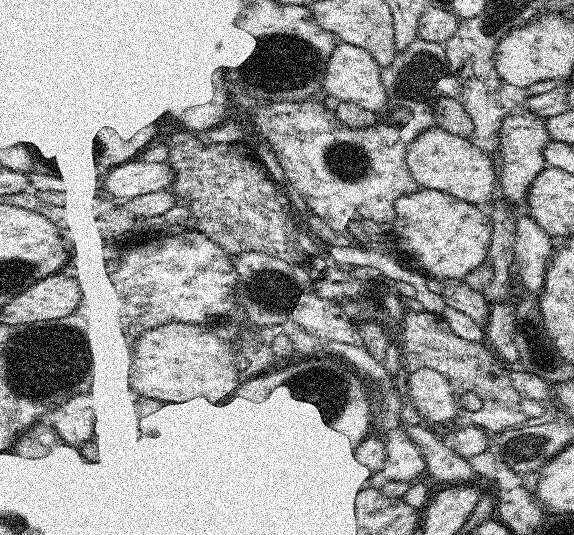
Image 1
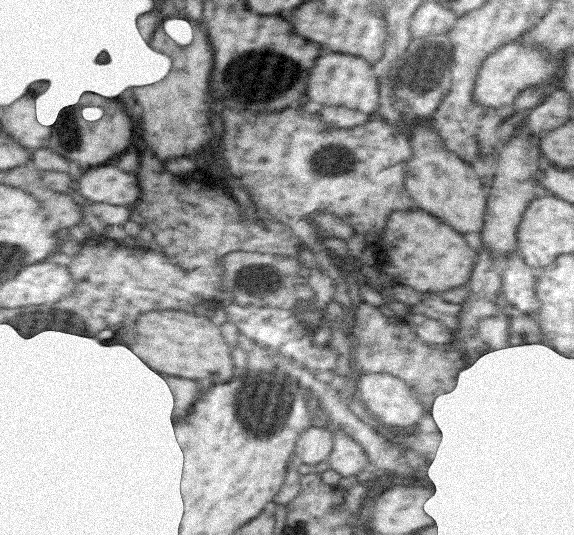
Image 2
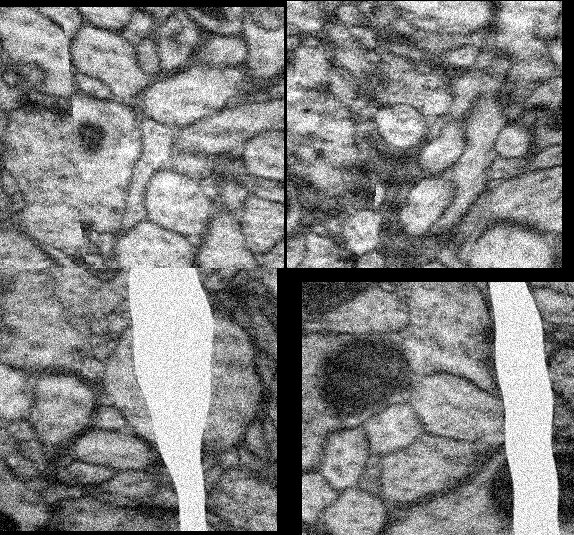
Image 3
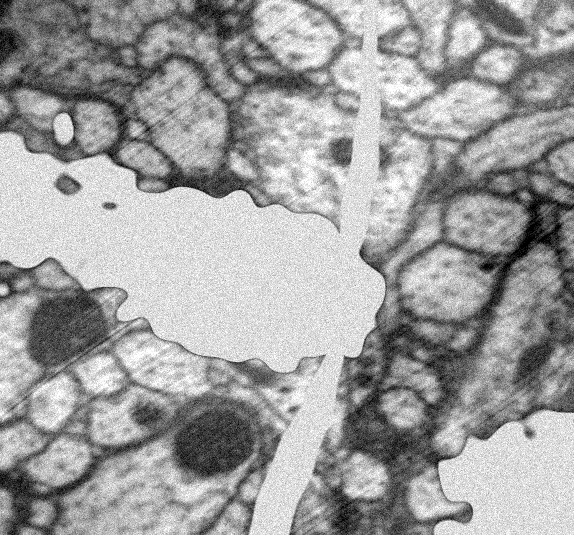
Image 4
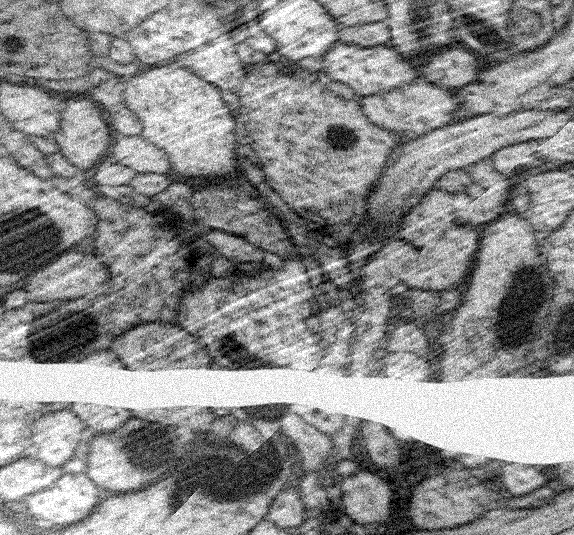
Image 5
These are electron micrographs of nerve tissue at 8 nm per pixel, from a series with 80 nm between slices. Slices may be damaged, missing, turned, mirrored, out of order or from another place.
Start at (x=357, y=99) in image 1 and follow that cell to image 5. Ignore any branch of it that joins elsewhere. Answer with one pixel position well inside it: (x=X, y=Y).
(x=372, y=71)

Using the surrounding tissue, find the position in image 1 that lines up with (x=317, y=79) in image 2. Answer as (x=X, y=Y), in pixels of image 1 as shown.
(x=337, y=70)

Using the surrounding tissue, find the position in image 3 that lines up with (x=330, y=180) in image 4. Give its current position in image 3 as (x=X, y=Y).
(x=80, y=166)

